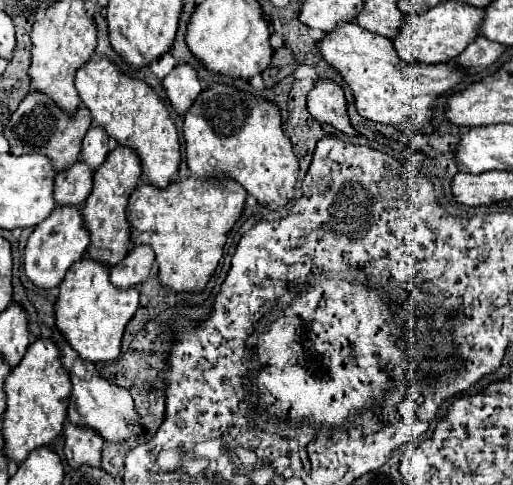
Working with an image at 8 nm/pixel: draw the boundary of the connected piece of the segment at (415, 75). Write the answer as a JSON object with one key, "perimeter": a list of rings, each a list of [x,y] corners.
{"perimeter":[[[352,21],[340,23],[336,31],[328,31],[320,41],[316,41],[316,49],[320,51],[322,59],[330,67],[334,67],[340,73],[342,81],[352,89],[356,111],[362,117],[390,125],[404,125],[410,119],[412,125],[422,133],[432,131],[430,125],[432,101],[464,79],[460,67],[452,63],[424,65],[402,61],[396,49],[392,47],[390,39],[370,33]]]}

